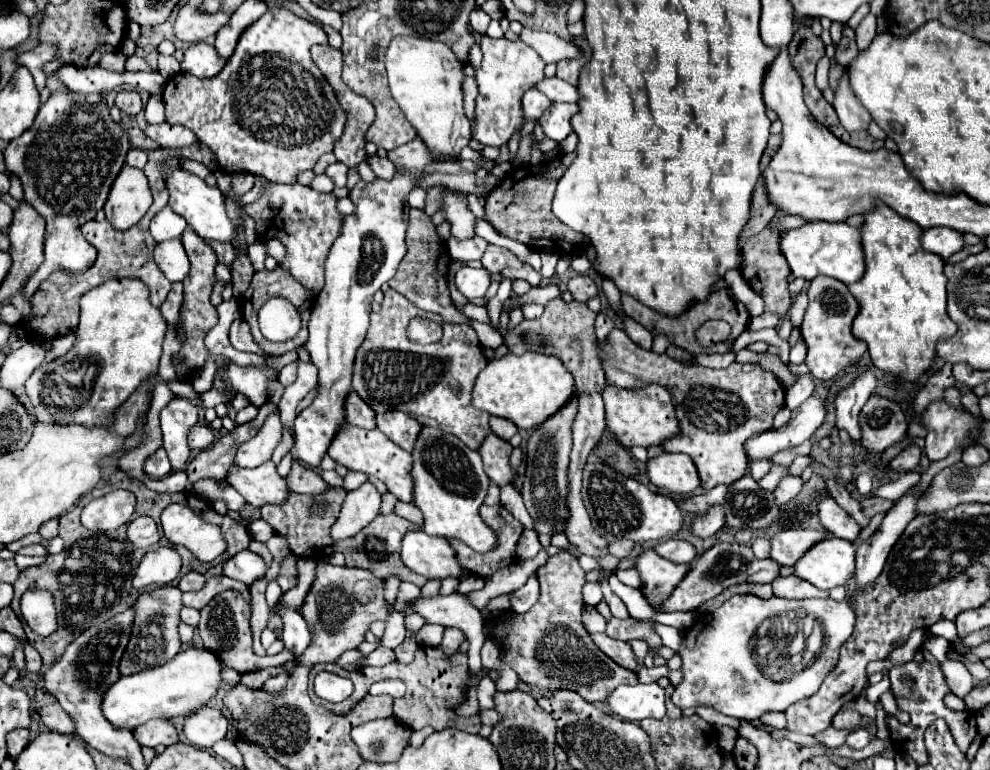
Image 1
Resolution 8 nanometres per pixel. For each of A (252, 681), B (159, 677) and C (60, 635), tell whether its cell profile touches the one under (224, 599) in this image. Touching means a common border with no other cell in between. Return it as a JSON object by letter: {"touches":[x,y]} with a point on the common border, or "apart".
{"A":{"touches":[255,669]},"B":{"touches":[217,652]},"C":"apart"}

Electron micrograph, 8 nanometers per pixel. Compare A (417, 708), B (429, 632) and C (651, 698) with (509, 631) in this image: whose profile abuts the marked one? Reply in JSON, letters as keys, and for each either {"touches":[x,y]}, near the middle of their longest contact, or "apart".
{"A":"apart","B":"apart","C":{"touches":[621,685]}}

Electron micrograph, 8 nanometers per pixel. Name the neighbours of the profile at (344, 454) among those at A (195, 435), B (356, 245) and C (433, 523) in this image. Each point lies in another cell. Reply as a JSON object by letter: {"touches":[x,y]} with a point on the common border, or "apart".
{"A":"apart","B":{"touches":[334,436]},"C":{"touches":[410,477]}}

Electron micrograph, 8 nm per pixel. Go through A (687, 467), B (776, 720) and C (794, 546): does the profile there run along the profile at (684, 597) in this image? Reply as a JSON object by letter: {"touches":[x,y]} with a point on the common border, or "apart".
{"A":"apart","B":"apart","C":{"touches":[774,560]}}

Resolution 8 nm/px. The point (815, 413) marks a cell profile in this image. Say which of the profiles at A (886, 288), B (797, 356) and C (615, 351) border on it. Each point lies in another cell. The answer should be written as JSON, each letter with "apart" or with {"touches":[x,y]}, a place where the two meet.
{"A":"apart","B":"apart","C":{"touches":[747,439]}}

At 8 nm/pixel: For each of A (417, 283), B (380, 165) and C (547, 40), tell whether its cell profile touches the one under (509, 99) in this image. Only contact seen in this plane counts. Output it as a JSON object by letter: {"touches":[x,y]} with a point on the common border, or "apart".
{"A":"apart","B":"apart","C":{"touches":[533,50]}}

